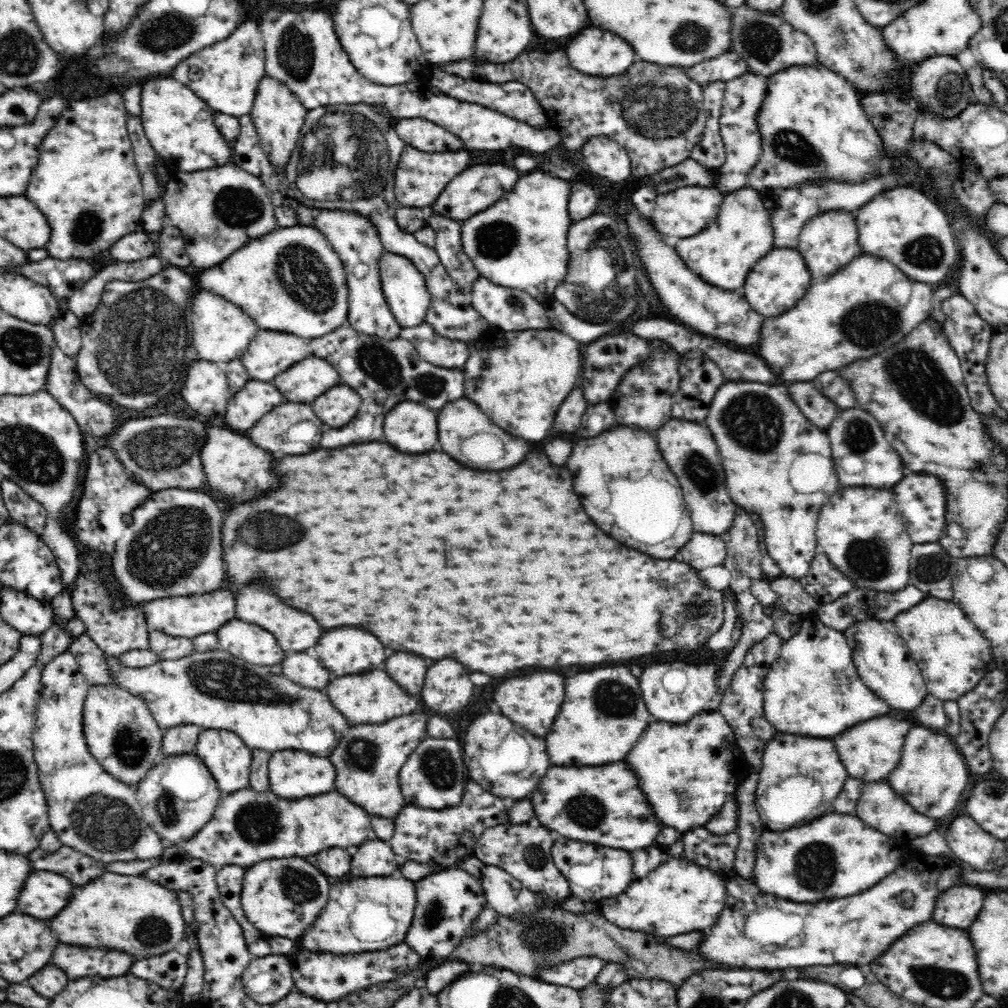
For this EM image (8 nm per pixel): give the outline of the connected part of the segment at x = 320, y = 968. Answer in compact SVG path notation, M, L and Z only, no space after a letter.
M406 943L396 944L384 950L360 952L360 954L332 954L310 952L304 948L289 957L295 987L306 995L326 1001L333 1006L347 994L362 991L369 986L396 980L416 970L424 959Z

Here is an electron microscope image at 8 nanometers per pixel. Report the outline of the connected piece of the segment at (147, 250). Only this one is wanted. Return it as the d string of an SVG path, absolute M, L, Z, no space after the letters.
M145 231L131 232L110 248L110 256L118 261L136 262L156 255L156 248L156 243L150 240Z

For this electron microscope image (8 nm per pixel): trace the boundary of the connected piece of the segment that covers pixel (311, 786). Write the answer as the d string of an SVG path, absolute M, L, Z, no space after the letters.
M286 749L273 752L269 763L269 790L278 798L294 801L306 796L316 796L334 791L336 784L336 770L328 762L328 758L312 756L298 749Z

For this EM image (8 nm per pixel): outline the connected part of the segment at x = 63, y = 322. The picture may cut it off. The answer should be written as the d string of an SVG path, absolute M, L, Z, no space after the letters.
M70 310L63 311L52 329L55 342L59 350L68 357L76 357L81 347L81 325L80 318L76 317Z

